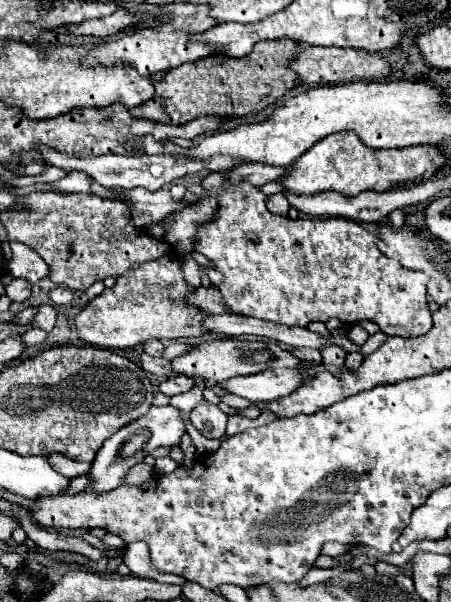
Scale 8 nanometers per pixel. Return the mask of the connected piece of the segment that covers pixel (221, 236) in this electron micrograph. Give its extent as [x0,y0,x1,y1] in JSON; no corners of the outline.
[193,185,431,337]

